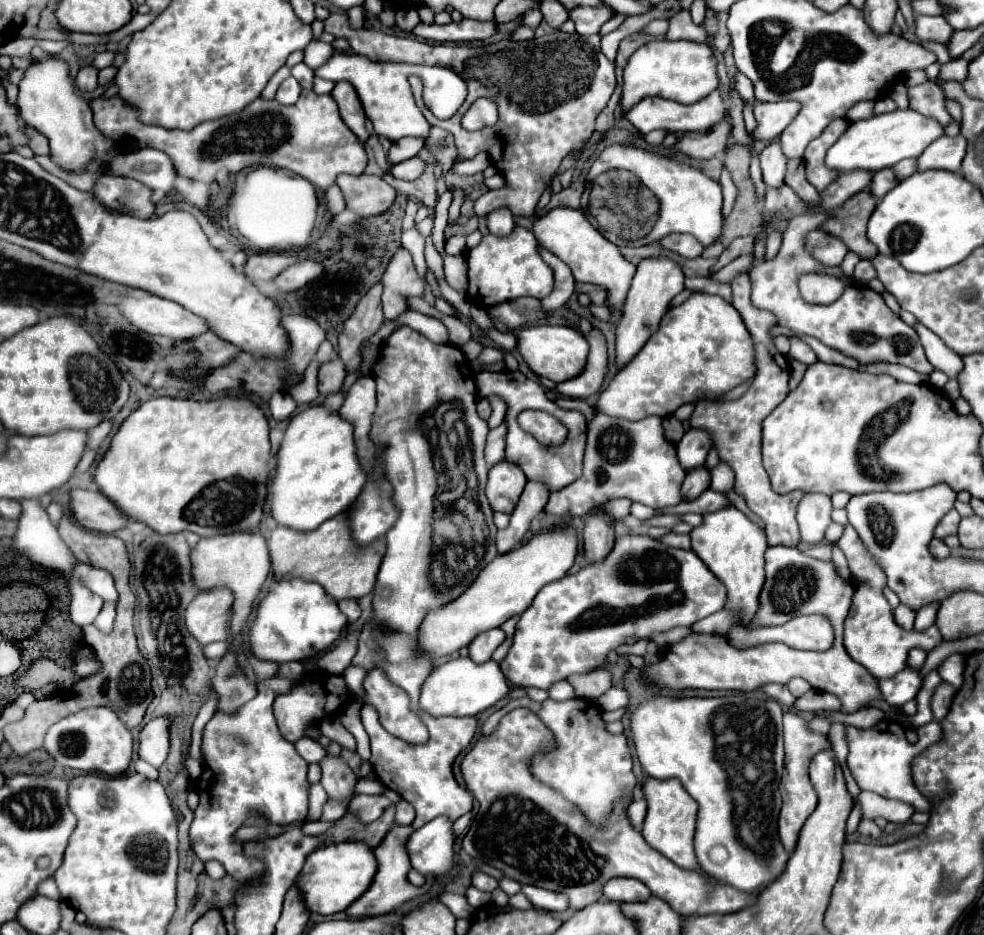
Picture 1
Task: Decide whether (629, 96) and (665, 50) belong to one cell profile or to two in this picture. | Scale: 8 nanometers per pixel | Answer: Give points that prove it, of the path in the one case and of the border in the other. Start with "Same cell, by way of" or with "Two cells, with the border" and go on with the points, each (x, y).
Same cell, by way of (643, 84), (665, 60)

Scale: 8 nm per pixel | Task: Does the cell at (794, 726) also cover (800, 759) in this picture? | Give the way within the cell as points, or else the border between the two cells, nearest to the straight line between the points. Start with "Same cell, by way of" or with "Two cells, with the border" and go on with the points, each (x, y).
Same cell, by way of (792, 743)

